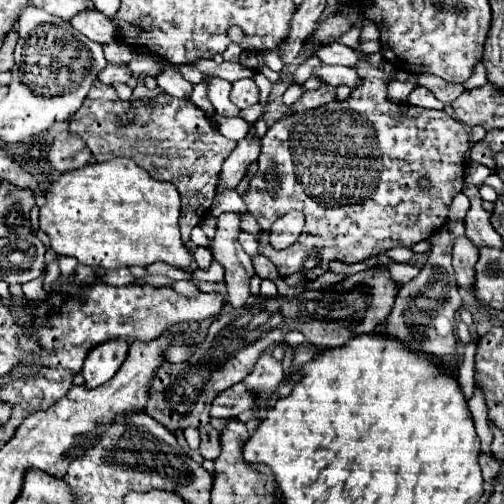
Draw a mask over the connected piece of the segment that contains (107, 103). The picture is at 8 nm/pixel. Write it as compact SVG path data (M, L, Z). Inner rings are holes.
M98 79L82 107L70 117L68 131L84 139L98 163L114 157L130 157L138 167L146 169L152 179L172 183L182 197L180 231L184 245L190 243L192 227L210 213L222 163L236 147L236 141L226 139L190 99L168 97L166 105L158 103L152 107L140 101L120 101L114 87Z

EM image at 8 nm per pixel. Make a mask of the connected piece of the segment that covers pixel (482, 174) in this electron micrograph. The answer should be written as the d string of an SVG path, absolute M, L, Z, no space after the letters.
M471 164L466 172L464 180L466 183L472 183L479 186L483 184L491 173L491 170L482 164Z

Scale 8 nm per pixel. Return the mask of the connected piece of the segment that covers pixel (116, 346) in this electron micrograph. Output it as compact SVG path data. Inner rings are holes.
M106 341L98 347L94 347L84 363L82 375L84 375L84 385L88 389L94 389L102 383L106 383L124 363L128 353L128 343L126 341Z

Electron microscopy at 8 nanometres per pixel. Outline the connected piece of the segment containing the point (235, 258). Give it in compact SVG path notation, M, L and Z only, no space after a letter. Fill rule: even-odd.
M222 213L218 217L216 237L212 241L212 253L218 263L226 269L226 287L228 303L234 309L240 309L250 297L250 279L254 277L254 267L250 257L244 253L240 241L240 215Z

